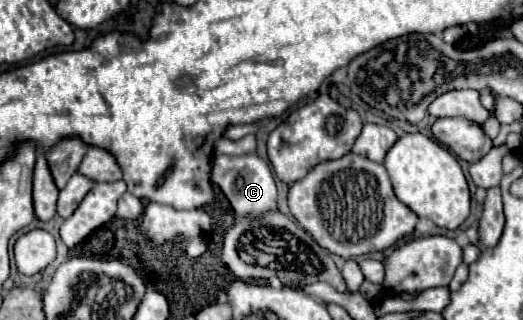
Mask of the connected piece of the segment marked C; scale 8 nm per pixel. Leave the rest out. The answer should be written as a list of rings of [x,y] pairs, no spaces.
[[[245,153],[239,157],[231,155],[215,155],[211,167],[211,181],[221,187],[225,197],[229,199],[233,211],[237,215],[251,215],[251,213],[265,213],[277,209],[277,187],[271,175],[269,165],[257,153]]]

